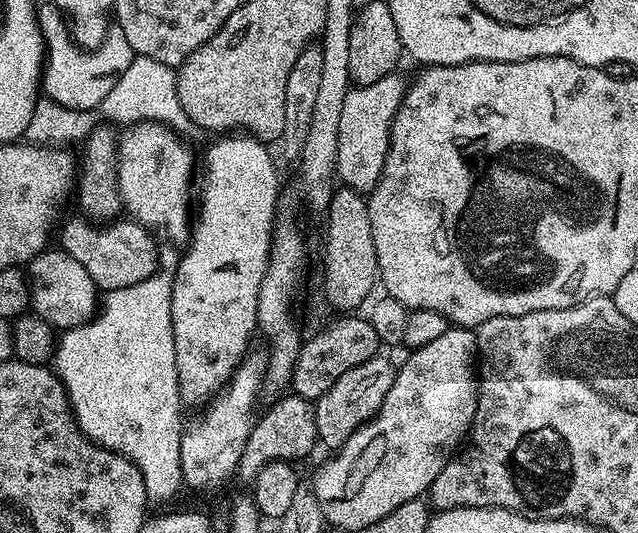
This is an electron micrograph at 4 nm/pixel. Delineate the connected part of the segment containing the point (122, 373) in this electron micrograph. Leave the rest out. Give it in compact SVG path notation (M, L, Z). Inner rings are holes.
M164 242L158 248L158 262L156 263L156 272L150 274L150 278L143 279L142 282L134 282L134 286L122 286L113 292L104 292L102 303L99 305L98 314L91 320L79 324L77 328L67 329L57 339L56 350L54 353L54 371L59 376L60 381L64 383L64 392L68 396L68 404L72 407L72 417L76 419L76 425L80 431L102 448L108 448L111 452L122 454L142 474L142 482L146 486L146 494L149 501L168 500L171 496L176 496L180 488L185 487L184 475L182 474L182 462L180 461L180 434L182 431L182 419L180 420L180 408L182 401L180 398L180 383L178 382L178 366L174 358L174 326L172 325L172 287L176 277L176 267L180 261L181 253L173 245Z

